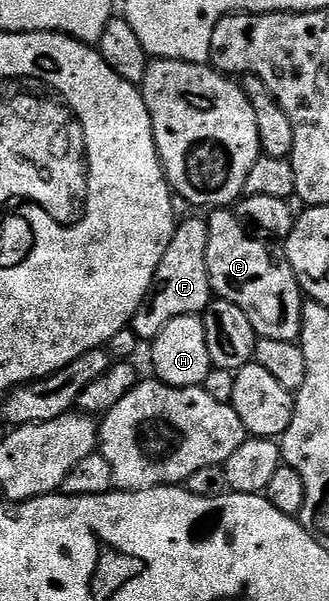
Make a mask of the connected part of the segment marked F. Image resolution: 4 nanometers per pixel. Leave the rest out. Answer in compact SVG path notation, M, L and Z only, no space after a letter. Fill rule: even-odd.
M187 220L176 227L173 238L169 242L169 250L161 258L161 266L157 266L155 281L147 291L147 297L137 306L135 316L129 325L130 331L140 341L150 342L165 330L173 318L182 316L198 316L203 313L213 299L211 283L205 266L205 246L207 245L207 221Z

